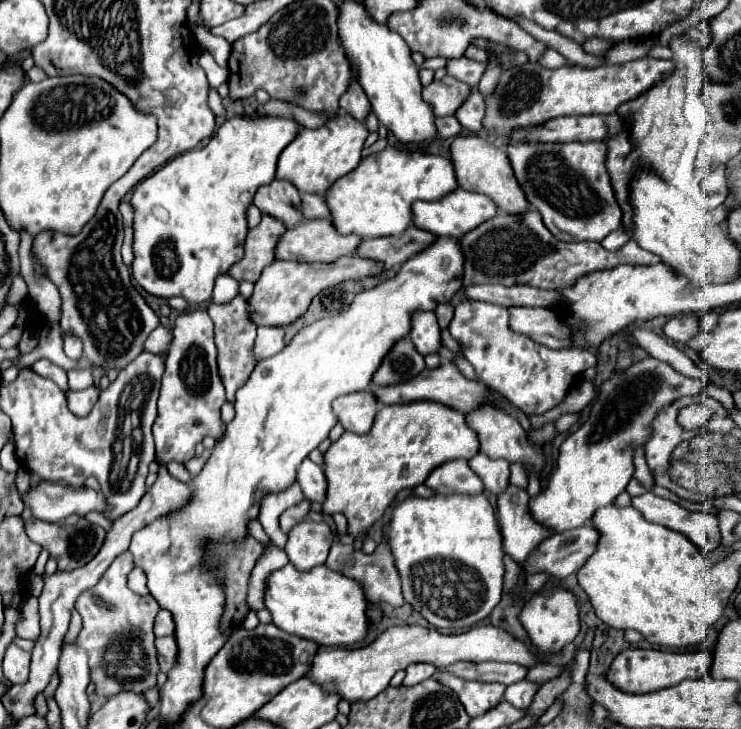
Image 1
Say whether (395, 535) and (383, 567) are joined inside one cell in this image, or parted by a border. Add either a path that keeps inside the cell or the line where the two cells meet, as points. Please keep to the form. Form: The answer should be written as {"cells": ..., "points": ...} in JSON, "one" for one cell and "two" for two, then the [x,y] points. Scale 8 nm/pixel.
{"cells":"two","points":[[383,540],[385,540],[392,552],[397,576],[399,576],[401,581],[405,604]]}

